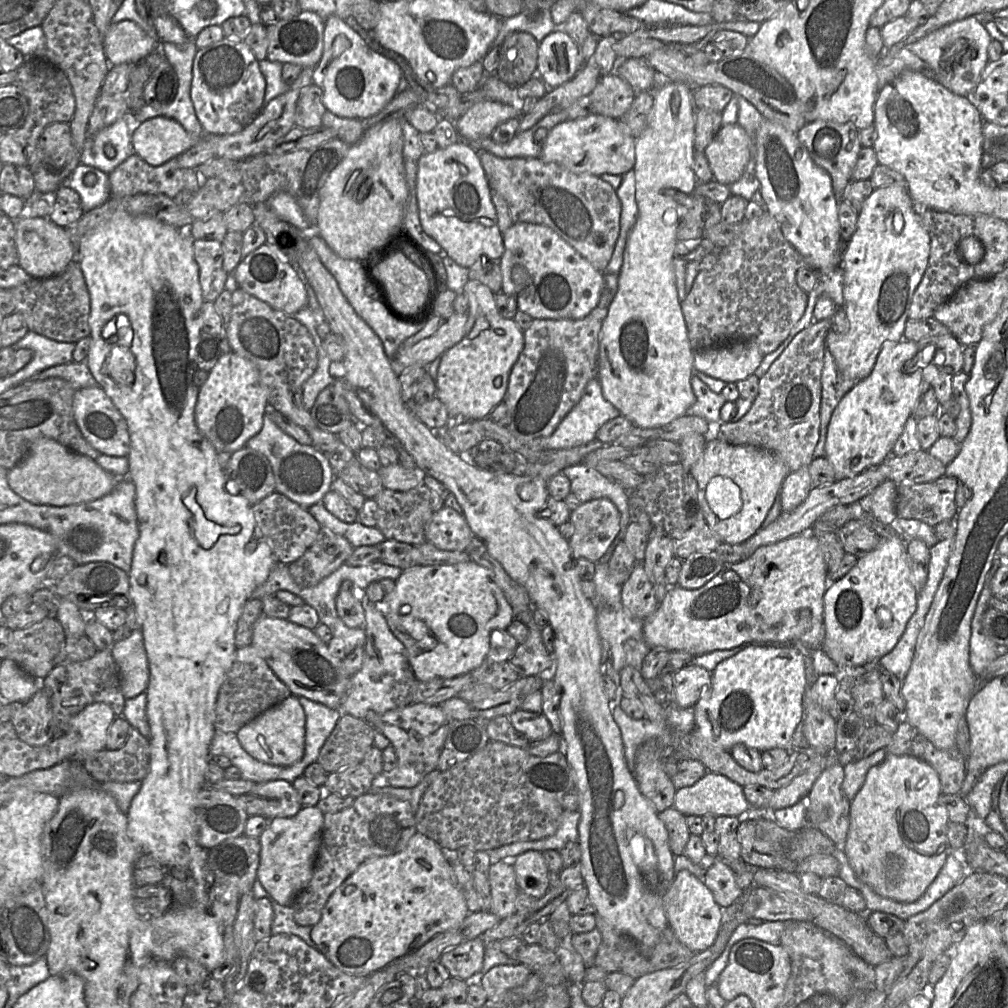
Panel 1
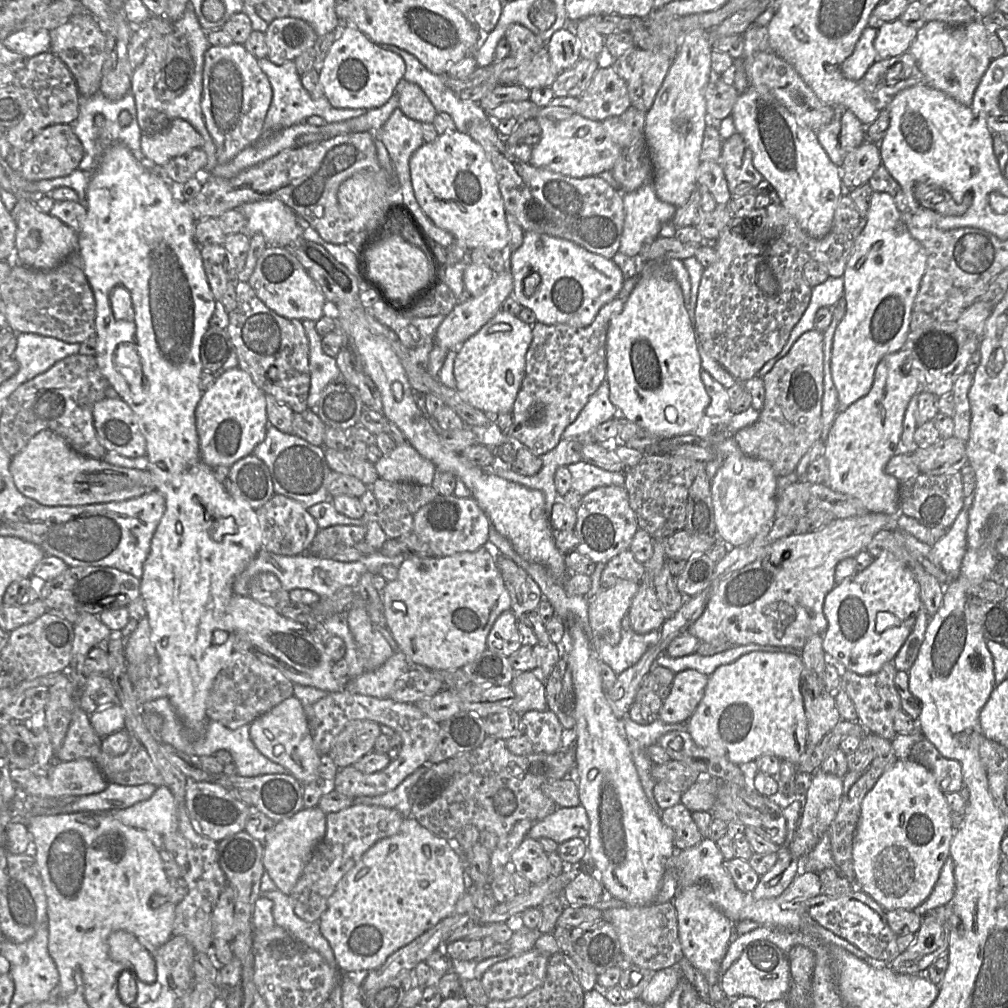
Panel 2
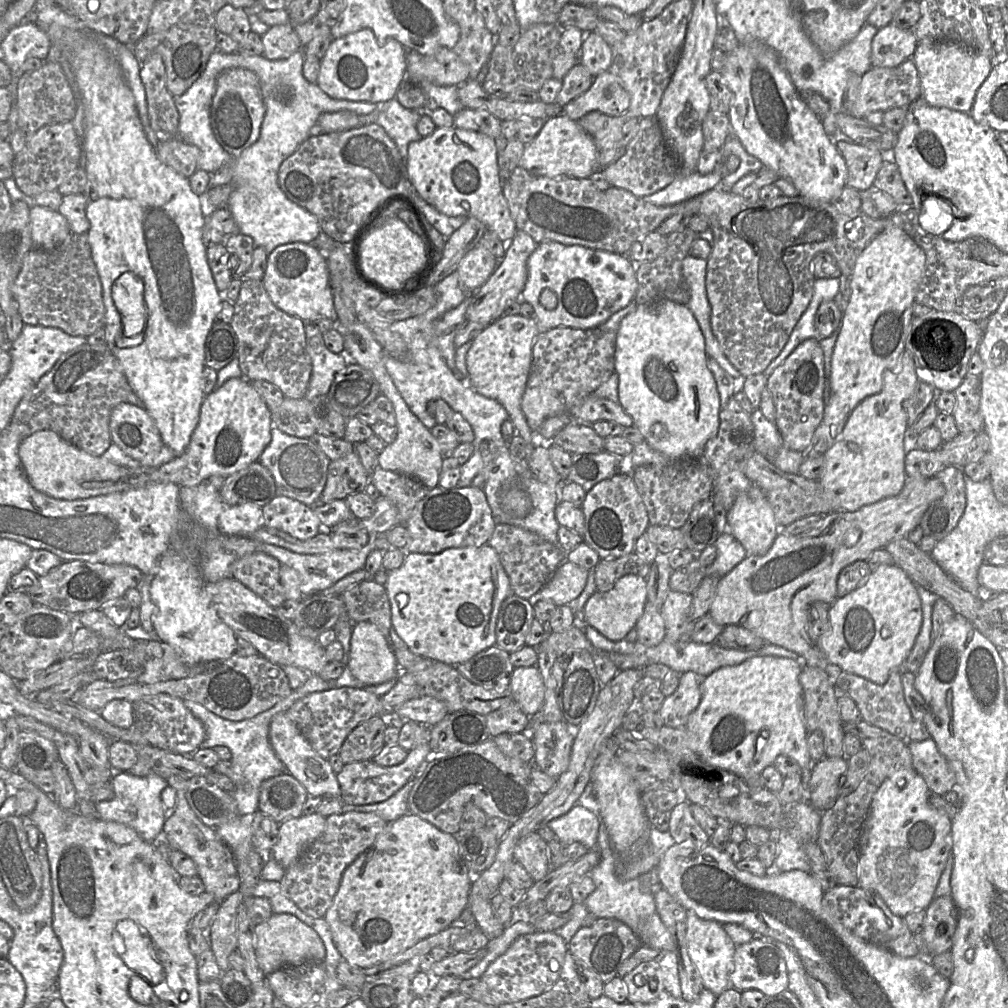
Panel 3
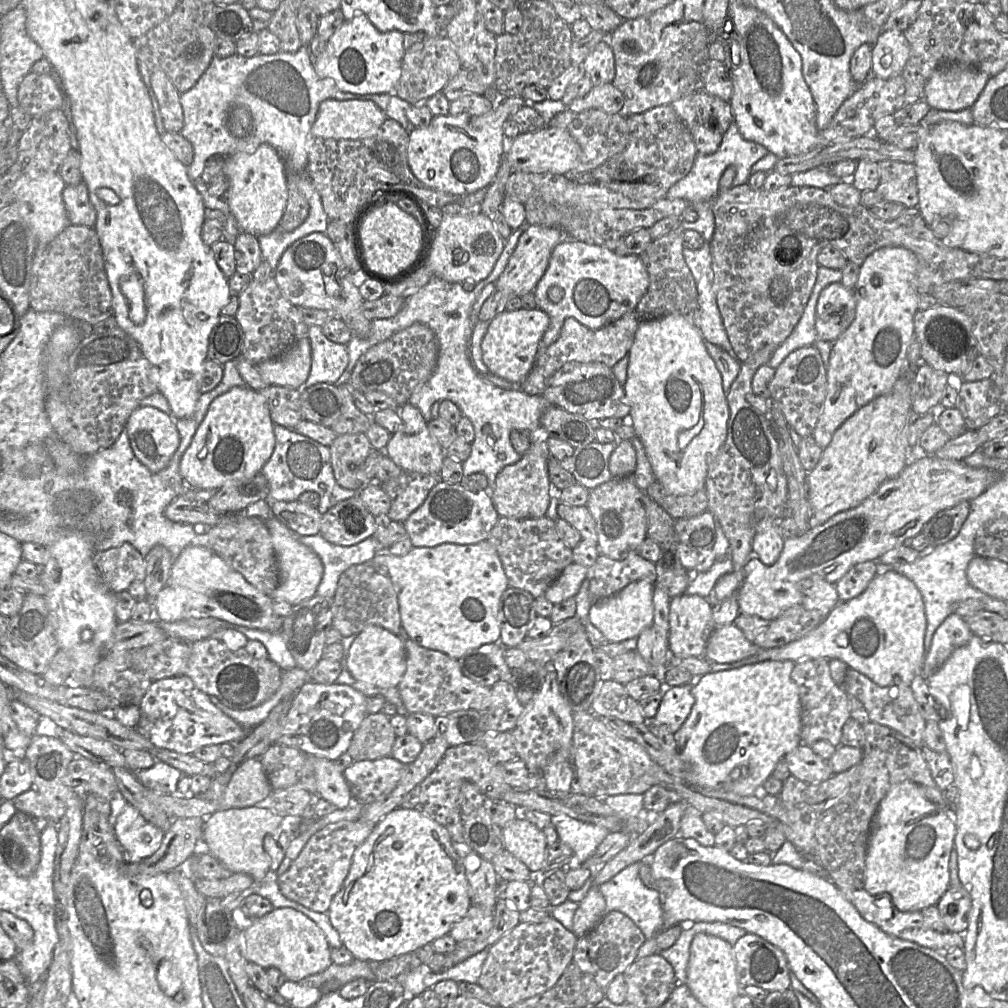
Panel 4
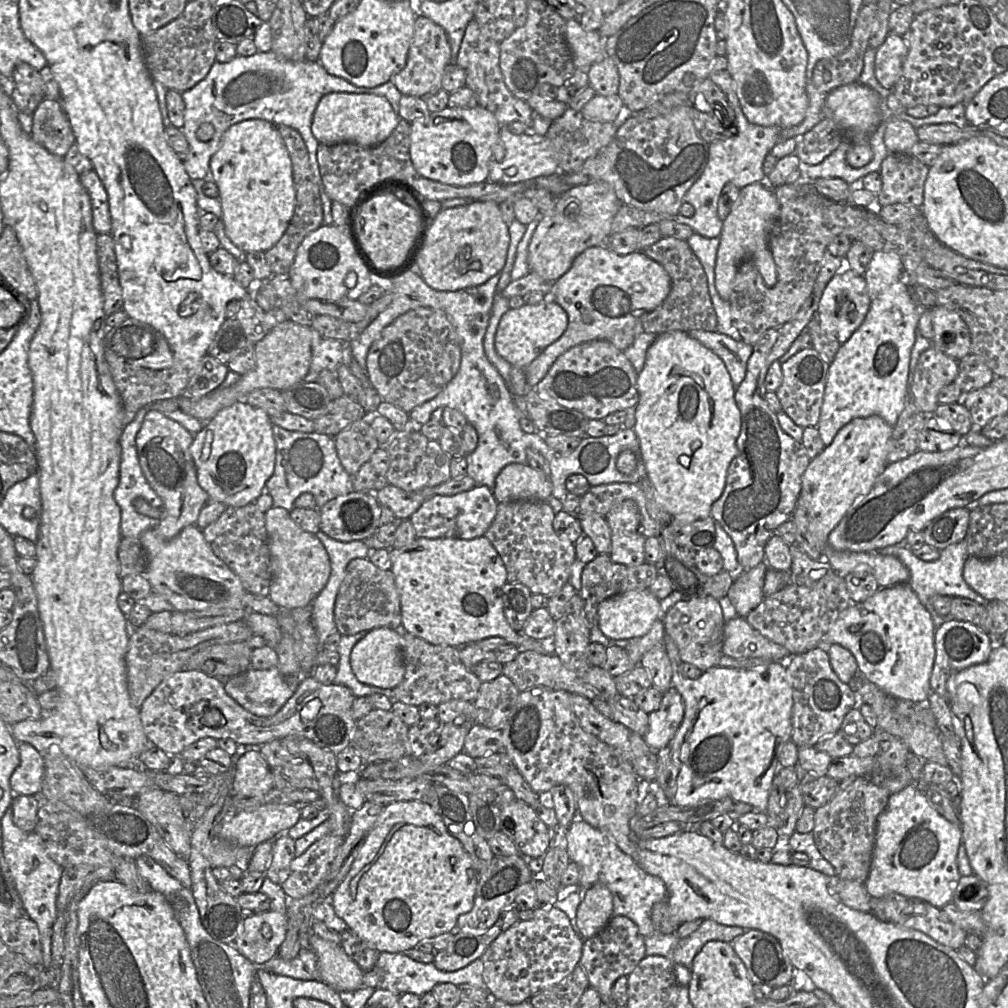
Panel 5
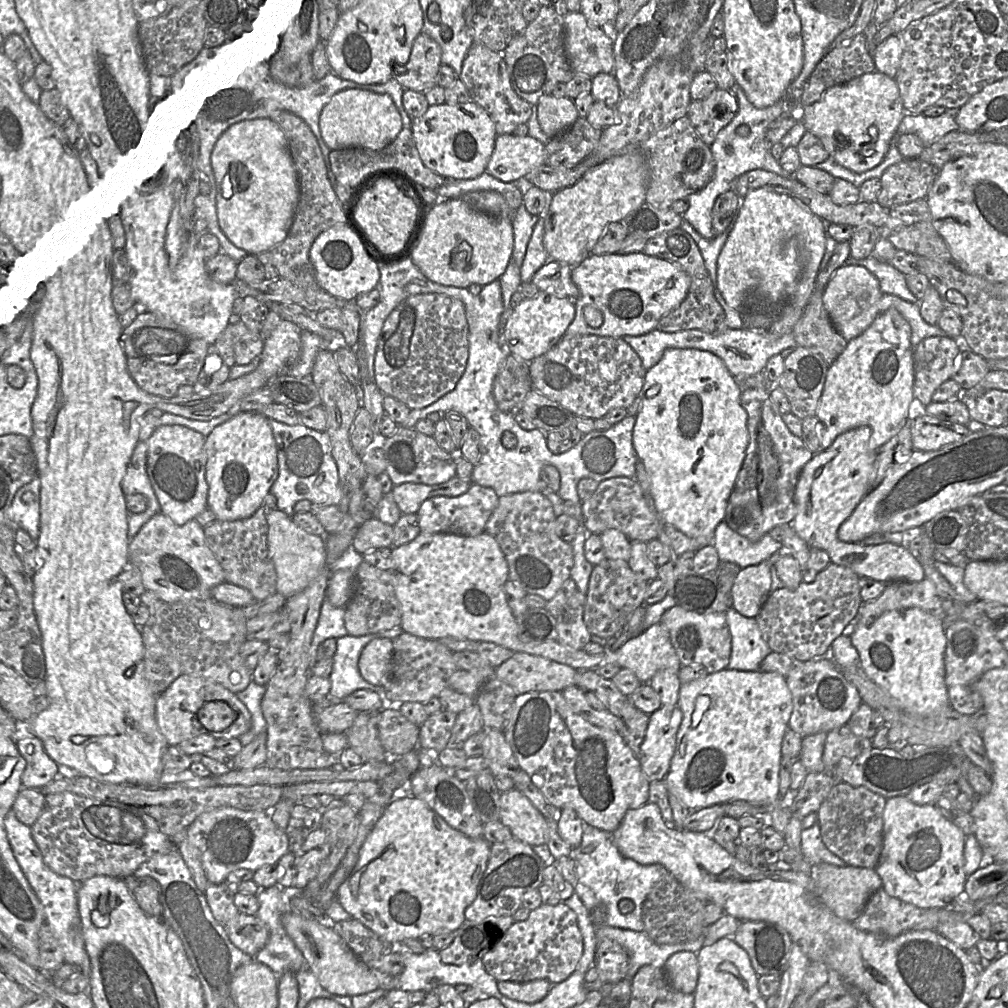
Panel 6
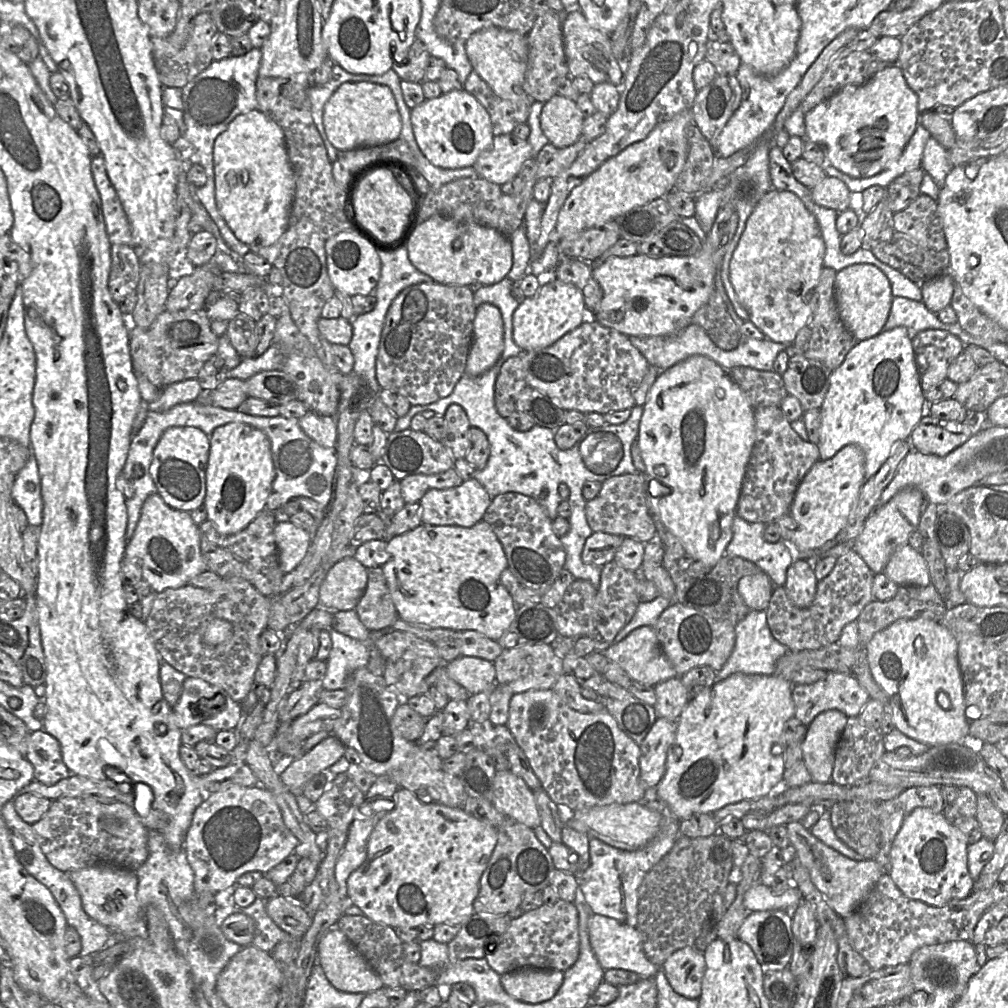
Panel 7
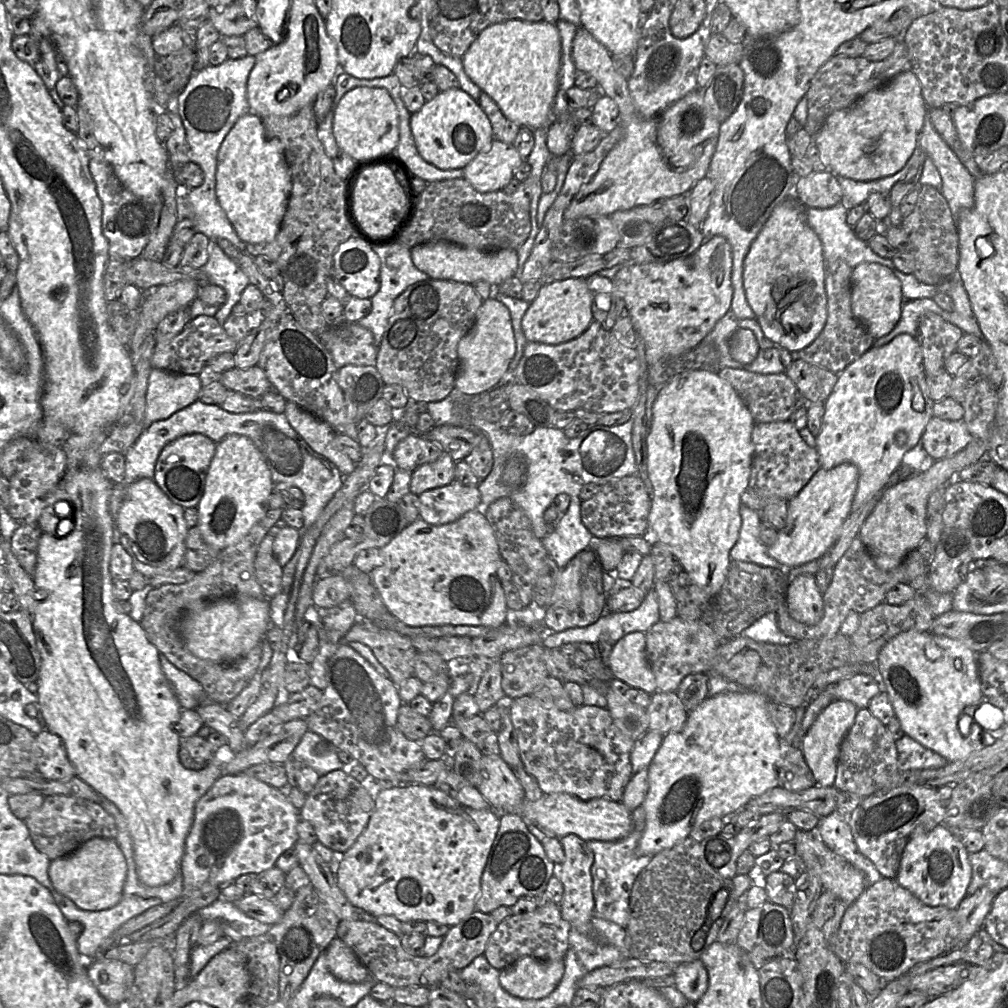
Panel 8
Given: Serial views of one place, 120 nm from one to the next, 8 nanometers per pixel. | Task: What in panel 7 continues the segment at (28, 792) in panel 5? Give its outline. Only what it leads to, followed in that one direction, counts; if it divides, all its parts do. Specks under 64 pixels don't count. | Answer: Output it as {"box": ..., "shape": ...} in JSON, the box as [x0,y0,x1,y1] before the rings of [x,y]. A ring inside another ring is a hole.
{"box":[25,729,71,785],"shape":[[[42,729],[29,734],[25,758],[33,767],[34,780],[45,785],[71,774],[62,761],[57,740]]]}

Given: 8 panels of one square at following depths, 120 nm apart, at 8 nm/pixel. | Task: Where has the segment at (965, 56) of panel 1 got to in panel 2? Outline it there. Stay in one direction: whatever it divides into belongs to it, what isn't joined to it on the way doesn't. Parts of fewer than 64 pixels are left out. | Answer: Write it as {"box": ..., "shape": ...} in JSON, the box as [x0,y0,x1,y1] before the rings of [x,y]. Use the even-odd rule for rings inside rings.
{"box":[908,18,992,106],"shape":[[[981,18],[963,26],[949,26],[941,21],[927,22],[918,30],[908,51],[916,59],[927,85],[965,106],[971,106],[975,90],[992,61],[988,42],[990,29]]]}

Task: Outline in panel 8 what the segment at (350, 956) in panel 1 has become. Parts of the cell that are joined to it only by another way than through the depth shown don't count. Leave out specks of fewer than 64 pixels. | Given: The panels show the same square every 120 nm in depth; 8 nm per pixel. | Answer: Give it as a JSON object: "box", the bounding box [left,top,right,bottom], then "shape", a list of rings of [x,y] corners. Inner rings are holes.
{"box":[334,784,500,927],"shape":[[[417,784],[383,788],[375,792],[374,811],[366,828],[356,842],[344,854],[340,855],[338,861],[336,861],[334,865],[338,885],[355,907],[373,916],[391,915],[401,922],[411,920],[422,920],[427,922],[429,920],[434,920],[449,927],[454,926],[476,911],[476,900],[481,889],[481,876],[498,832],[499,825],[500,815],[492,808],[475,810],[465,807],[436,786]]]}

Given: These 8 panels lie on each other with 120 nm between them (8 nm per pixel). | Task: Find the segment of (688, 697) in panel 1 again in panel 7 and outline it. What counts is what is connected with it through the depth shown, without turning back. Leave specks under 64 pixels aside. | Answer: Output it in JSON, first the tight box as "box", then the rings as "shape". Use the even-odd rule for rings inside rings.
{"box":[639,718,677,790],"shape":[[[657,718],[639,746],[640,780],[647,790],[657,787],[666,771],[666,758],[674,743],[677,721]]]}

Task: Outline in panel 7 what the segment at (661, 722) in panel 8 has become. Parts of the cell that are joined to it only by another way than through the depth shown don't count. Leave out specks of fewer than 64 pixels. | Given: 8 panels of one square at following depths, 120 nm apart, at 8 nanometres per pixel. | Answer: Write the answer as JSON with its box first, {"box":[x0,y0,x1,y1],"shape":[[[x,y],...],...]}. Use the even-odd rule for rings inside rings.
{"box":[654,677,688,721],"shape":[[[673,677],[654,687],[656,704],[654,709],[657,718],[677,721],[688,703],[687,690],[681,677]]]}

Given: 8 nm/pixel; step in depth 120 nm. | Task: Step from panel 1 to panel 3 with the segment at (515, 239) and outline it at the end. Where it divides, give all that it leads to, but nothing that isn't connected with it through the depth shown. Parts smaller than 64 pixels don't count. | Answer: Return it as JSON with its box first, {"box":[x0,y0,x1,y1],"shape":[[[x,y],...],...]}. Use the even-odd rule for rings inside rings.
{"box":[522,241,638,332],"shape":[[[555,241],[538,244],[527,260],[527,273],[522,299],[533,306],[540,332],[564,326],[596,327],[630,304],[638,289],[636,266],[627,255]],[[545,288],[557,295],[558,304],[553,310],[547,310],[540,302]]]}

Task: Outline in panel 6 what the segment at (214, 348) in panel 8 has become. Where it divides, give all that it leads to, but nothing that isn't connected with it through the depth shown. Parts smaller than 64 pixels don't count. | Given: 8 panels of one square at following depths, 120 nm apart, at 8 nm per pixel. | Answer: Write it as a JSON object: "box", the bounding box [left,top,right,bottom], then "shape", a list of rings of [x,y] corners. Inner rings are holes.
{"box":[120,311,210,398],"shape":[[[149,311],[138,313],[131,324],[123,327],[120,341],[136,384],[150,394],[167,398],[176,396],[180,386],[194,385],[210,346],[184,327]]]}

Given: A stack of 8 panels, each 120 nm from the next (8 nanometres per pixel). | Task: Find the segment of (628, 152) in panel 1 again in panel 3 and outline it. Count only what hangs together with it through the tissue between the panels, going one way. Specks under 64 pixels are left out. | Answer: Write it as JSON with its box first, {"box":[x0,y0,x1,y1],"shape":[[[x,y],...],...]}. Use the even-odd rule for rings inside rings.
{"box":[518,113,598,178],"shape":[[[561,113],[546,119],[536,137],[530,143],[525,144],[518,165],[534,176],[589,178],[598,168],[597,149],[593,139],[579,126],[577,121]]]}

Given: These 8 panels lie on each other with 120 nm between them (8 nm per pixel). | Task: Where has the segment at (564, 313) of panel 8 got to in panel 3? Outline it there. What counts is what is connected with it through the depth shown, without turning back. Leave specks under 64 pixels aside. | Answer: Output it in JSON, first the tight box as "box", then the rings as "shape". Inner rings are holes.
{"box":[466,314,547,449],"shape":[[[521,314],[519,315],[503,315],[493,323],[489,324],[482,332],[480,332],[473,340],[472,345],[466,355],[466,365],[469,375],[471,387],[479,394],[497,400],[501,403],[509,414],[509,419],[515,427],[515,435],[519,434],[526,443],[530,445],[544,445],[547,449],[547,440],[542,437],[538,431],[533,431],[527,422],[527,419],[521,408],[521,400],[526,388],[526,384],[530,375],[532,366],[533,346],[540,329],[537,321],[528,319]]]}

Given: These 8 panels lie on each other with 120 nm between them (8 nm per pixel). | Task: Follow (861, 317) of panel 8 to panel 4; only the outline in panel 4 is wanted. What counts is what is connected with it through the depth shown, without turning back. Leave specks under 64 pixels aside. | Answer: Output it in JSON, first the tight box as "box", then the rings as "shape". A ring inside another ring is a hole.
{"box":[815,282,856,342],"shape":[[[841,282],[829,284],[821,293],[816,307],[815,329],[817,339],[835,342],[851,325],[856,315],[855,290],[845,288]]]}

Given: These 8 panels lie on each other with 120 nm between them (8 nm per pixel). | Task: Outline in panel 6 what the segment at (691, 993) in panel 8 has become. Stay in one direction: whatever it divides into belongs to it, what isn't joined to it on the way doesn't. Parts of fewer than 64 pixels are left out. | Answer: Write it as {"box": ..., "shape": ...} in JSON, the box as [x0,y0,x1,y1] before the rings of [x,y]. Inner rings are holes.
{"box":[664,951,699,993],"shape":[[[681,951],[671,955],[664,965],[664,970],[675,991],[694,993],[699,977],[697,953]]]}

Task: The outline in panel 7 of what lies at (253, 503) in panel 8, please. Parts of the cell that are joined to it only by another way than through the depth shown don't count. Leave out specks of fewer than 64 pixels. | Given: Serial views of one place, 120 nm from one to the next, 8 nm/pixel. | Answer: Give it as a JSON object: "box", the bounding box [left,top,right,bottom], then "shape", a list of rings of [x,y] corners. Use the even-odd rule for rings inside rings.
{"box":[204,423,275,535],"shape":[[[229,423],[217,427],[210,438],[210,451],[206,468],[206,494],[204,507],[207,519],[218,533],[231,535],[243,530],[255,517],[266,509],[266,501],[272,492],[275,468],[269,438],[261,430],[244,423]]]}

